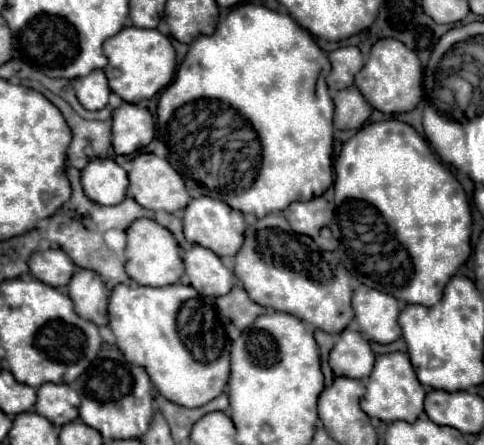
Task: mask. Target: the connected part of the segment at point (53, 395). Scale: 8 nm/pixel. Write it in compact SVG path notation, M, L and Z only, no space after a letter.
M44 383L37 390L36 405L34 405L36 413L44 415L56 427L74 421L78 417L78 407L80 407L80 395L66 383L62 385Z

